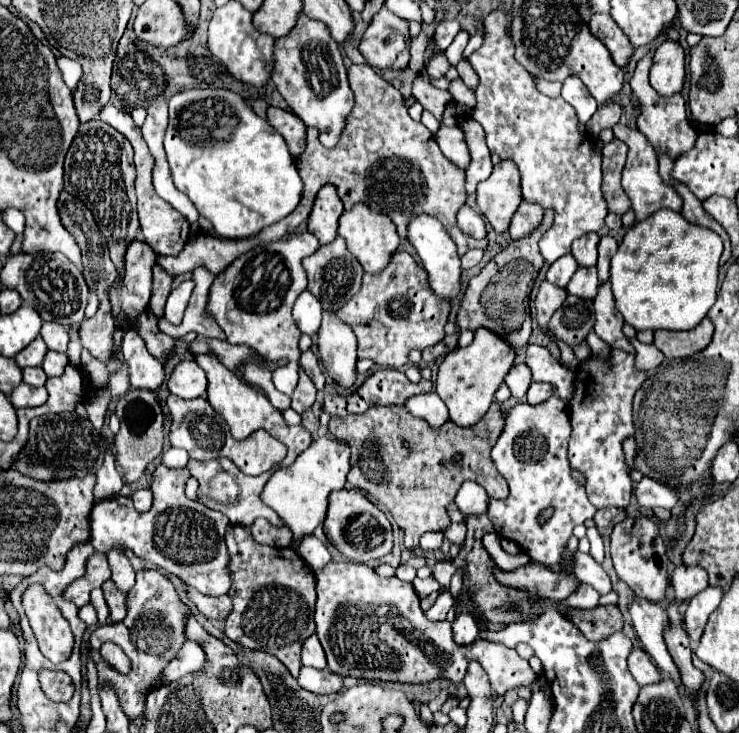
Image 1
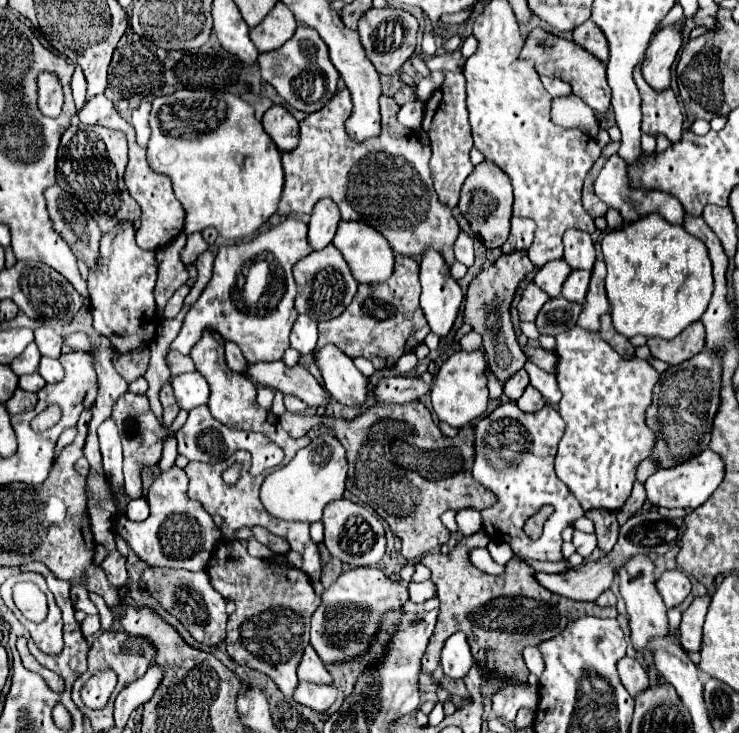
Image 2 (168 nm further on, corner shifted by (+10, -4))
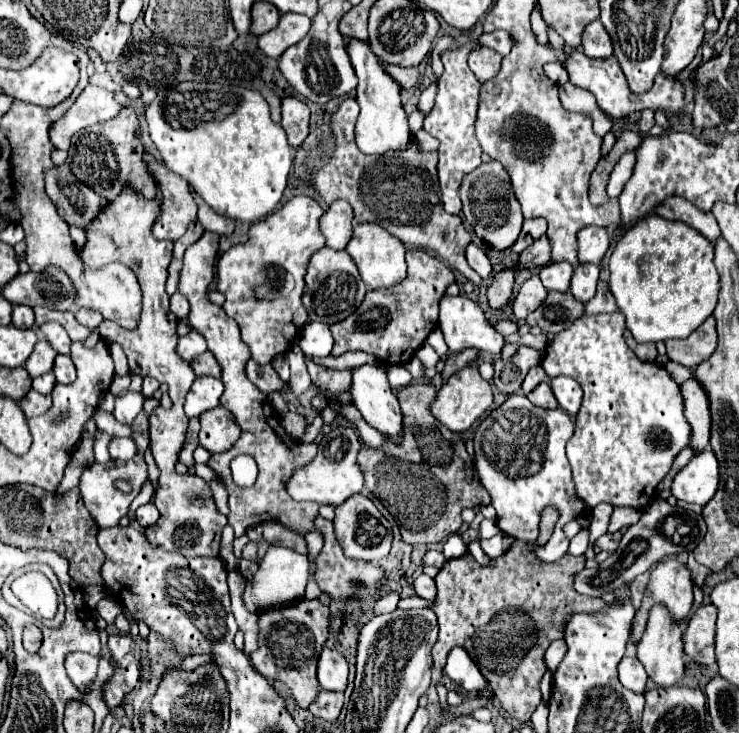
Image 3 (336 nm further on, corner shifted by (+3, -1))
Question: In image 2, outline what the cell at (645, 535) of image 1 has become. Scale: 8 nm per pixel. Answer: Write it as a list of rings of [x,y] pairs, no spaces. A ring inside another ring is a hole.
[[[635,556],[621,568],[619,572],[619,590],[627,604],[627,616],[629,616],[629,628],[631,628],[631,644],[635,652],[645,652],[649,648],[649,642],[653,638],[665,638],[669,636],[669,620],[667,620],[667,608],[655,588],[653,578],[655,564],[647,556]]]

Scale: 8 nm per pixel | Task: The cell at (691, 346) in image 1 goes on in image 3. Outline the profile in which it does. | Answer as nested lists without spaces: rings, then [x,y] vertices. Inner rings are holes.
[[[708,317],[696,333],[688,335],[686,339],[666,341],[666,353],[670,361],[676,361],[684,367],[698,367],[702,361],[706,361],[708,355],[712,355],[716,349],[716,321],[714,317]]]

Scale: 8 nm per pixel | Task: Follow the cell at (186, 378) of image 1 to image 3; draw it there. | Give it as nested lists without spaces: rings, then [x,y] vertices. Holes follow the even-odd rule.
[[[196,377],[192,389],[186,395],[186,405],[184,405],[186,415],[192,419],[208,409],[214,409],[218,405],[222,391],[224,391],[224,383],[220,379]]]

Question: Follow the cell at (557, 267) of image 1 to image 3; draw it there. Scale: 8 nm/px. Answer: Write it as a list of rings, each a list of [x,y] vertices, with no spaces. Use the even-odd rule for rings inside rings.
[[[564,261],[564,263],[548,263],[540,271],[540,279],[542,279],[542,285],[548,291],[568,291],[572,273],[574,273],[574,267],[568,261]]]

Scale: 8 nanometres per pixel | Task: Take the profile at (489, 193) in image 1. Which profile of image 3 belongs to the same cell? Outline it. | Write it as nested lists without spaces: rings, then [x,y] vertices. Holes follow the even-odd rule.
[[[498,161],[482,163],[472,173],[468,173],[460,187],[462,197],[462,213],[468,219],[468,223],[474,227],[476,235],[488,243],[492,249],[508,249],[518,239],[522,229],[522,211],[520,203],[516,201],[516,195],[512,193],[512,183],[508,173]]]

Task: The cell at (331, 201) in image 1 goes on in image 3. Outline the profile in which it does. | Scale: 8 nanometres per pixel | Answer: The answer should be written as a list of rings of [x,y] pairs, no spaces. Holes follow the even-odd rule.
[[[334,201],[320,217],[320,231],[326,245],[332,249],[344,249],[352,237],[352,207],[346,201]]]

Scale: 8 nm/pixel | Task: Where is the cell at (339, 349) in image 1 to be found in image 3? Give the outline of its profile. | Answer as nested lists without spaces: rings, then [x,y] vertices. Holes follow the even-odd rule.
[[[364,365],[352,367],[350,371],[350,401],[356,405],[370,427],[398,441],[402,435],[402,415],[384,369],[378,365]]]

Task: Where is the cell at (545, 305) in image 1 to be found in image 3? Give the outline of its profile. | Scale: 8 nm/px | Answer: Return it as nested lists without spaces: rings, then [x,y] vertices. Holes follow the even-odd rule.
[[[538,275],[524,281],[524,285],[520,287],[520,293],[516,295],[514,305],[512,305],[516,319],[526,319],[534,309],[538,309],[540,303],[544,303],[546,295],[548,295],[548,291],[544,289]]]

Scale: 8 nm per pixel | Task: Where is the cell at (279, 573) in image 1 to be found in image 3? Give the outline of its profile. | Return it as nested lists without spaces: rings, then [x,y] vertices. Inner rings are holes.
[[[306,597],[292,605],[282,605],[258,613],[260,645],[256,653],[250,653],[248,657],[260,675],[288,685],[296,703],[304,709],[318,695],[316,663],[324,647],[324,641],[328,639],[328,615],[330,609],[326,605],[322,605],[318,599],[306,599]]]

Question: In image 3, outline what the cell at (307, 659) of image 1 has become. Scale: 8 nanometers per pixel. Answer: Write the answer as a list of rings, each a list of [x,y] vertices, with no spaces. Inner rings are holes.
[[[328,647],[322,649],[318,659],[318,683],[326,691],[344,691],[348,679],[348,663],[342,653]]]

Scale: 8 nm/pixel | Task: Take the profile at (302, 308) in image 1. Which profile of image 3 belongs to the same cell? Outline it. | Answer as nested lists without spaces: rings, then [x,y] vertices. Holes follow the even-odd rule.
[[[312,321],[312,323],[304,325],[300,331],[300,337],[298,337],[298,345],[308,359],[330,355],[332,343],[334,341],[332,341],[330,329],[322,321]]]

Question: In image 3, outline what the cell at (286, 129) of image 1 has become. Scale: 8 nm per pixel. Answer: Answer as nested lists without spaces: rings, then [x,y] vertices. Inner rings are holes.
[[[294,97],[282,99],[282,129],[288,135],[288,143],[292,147],[300,147],[308,137],[308,119],[310,109],[304,101]]]

